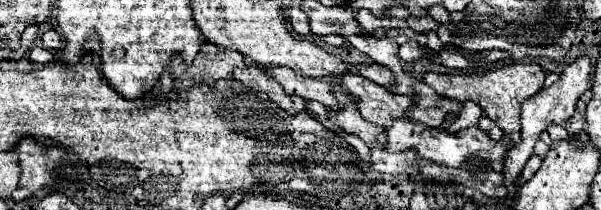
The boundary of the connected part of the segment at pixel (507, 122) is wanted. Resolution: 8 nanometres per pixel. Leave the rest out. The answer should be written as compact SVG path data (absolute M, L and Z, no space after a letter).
M513 63L513 65L503 65L499 69L479 73L479 75L477 73L473 73L473 75L425 73L423 79L425 79L425 83L429 87L433 87L443 97L461 101L461 95L465 95L465 99L477 103L487 113L487 117L491 121L495 121L513 143L519 143L519 109L521 109L521 101L525 101L527 97L533 97L543 87L545 73L537 63Z

